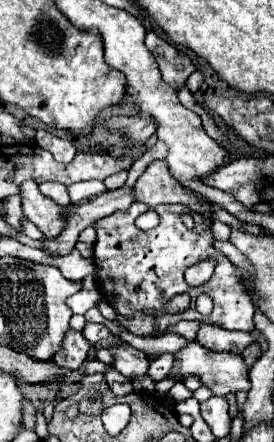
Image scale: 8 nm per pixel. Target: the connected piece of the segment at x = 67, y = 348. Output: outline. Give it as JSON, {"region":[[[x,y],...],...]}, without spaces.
{"region":[[[69,330],[65,334],[63,348],[55,354],[53,362],[67,370],[79,370],[81,364],[89,358],[89,350],[91,350],[91,344],[87,344],[87,340],[83,340],[83,334]]]}

